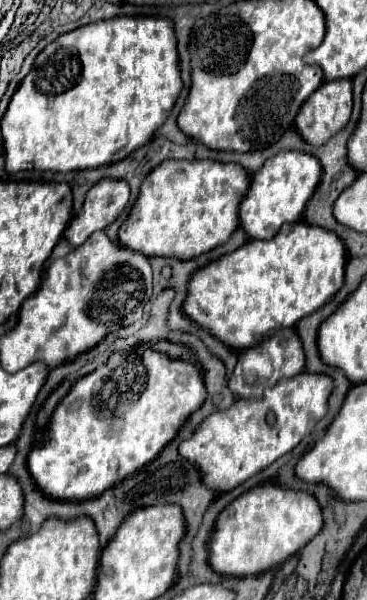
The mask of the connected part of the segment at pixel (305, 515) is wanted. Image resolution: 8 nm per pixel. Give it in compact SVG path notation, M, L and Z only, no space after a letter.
M263 483L247 489L221 511L209 541L209 561L219 575L265 573L299 553L321 529L323 511L313 493Z

